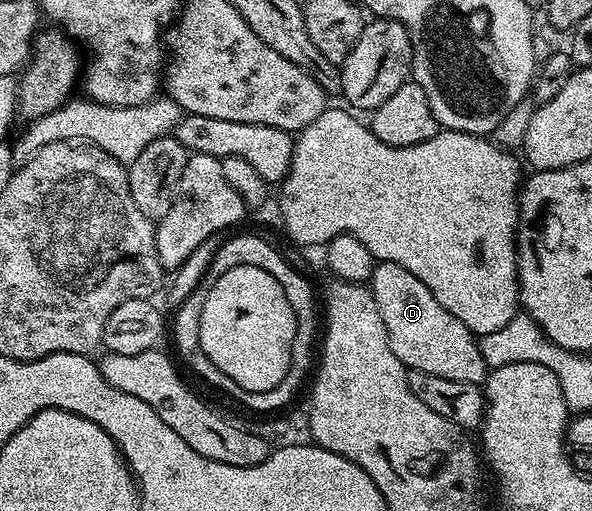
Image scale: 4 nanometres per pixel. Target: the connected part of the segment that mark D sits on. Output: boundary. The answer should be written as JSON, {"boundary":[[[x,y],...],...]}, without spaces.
{"boundary":[[[380,261],[371,273],[369,288],[375,296],[377,311],[381,311],[389,347],[393,347],[393,355],[403,365],[429,375],[441,375],[441,379],[461,379],[461,383],[478,386],[486,382],[489,370],[485,359],[481,359],[476,334],[457,315],[449,315],[417,275],[409,275],[397,263]]]}

